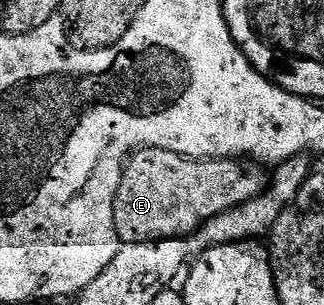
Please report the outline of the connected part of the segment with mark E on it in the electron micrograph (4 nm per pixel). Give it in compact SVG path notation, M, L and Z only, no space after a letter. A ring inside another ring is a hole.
M137 149L127 158L121 187L115 196L115 226L125 245L187 237L206 221L258 197L269 184L269 173L262 164L250 159L192 159L171 149Z

